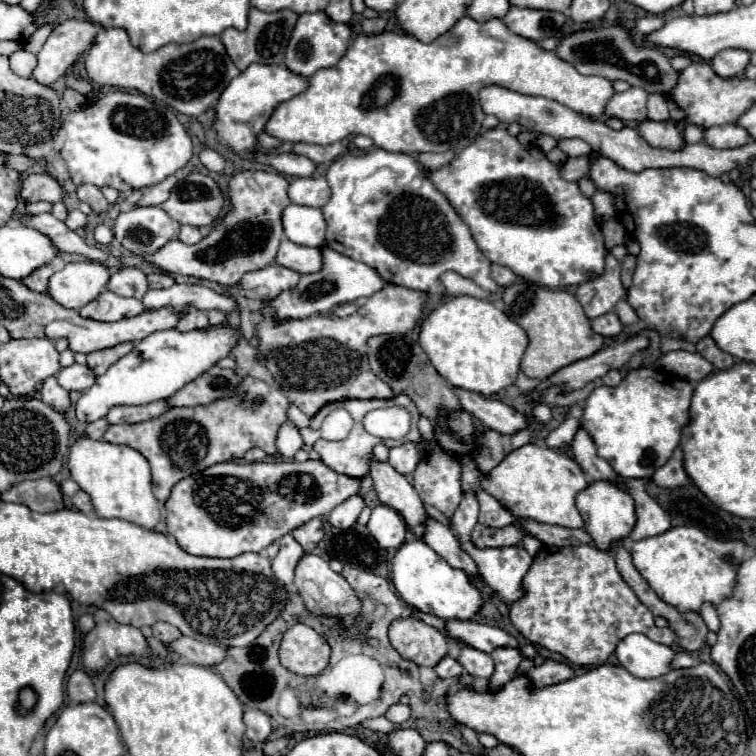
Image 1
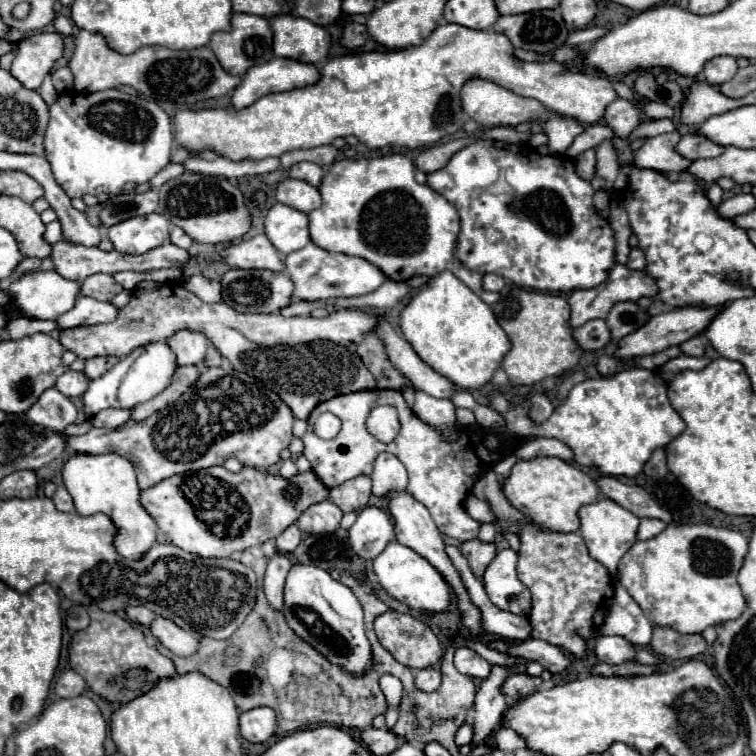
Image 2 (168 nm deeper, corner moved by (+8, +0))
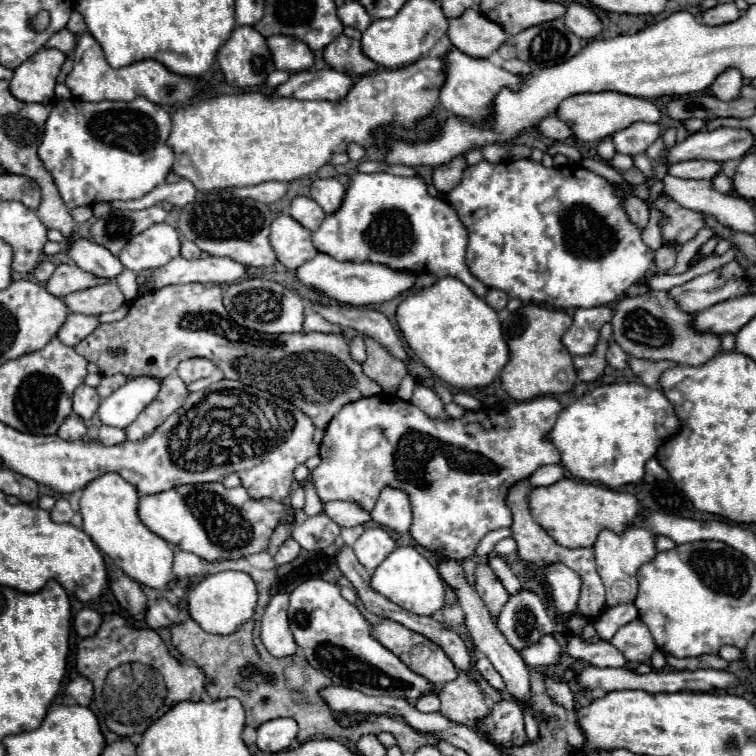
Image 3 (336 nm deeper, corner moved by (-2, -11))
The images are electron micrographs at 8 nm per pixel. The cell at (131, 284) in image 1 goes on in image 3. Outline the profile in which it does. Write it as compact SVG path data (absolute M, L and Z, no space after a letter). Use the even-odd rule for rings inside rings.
M114 282L94 286L94 288L82 290L82 292L74 292L70 296L66 296L64 300L66 300L66 304L72 312L76 312L76 314L96 314L96 316L104 314L104 312L114 312L122 304L126 304L122 290Z

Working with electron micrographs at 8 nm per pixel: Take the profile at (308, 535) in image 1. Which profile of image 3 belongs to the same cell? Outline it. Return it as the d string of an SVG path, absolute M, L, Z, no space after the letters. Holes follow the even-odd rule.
M288 536L288 540L282 544L282 548L278 550L278 554L274 556L274 560L276 560L276 564L278 566L282 566L282 564L288 564L290 560L296 560L296 556L300 554L300 544L292 538L292 536Z

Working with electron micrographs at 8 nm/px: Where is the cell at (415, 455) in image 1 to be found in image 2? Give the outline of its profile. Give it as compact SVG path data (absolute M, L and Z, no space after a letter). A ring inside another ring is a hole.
M380 453L372 471L372 495L386 499L392 493L400 493L408 485L404 465L392 453Z

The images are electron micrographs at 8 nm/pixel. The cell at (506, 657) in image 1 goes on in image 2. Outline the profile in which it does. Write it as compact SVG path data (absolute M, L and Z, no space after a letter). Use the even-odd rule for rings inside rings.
M492 667L492 673L478 687L474 701L474 709L476 709L474 737L472 737L474 747L484 745L488 735L500 727L502 709L506 705L506 697L502 695L500 685L504 683L506 677L508 677L506 667Z

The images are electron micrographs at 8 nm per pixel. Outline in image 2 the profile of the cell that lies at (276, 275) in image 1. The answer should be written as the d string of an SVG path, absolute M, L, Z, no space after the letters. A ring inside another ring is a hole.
M230 269L226 271L220 285L222 285L222 301L240 313L266 313L266 315L278 313L280 309L292 303L292 293L294 293L294 283L286 273L276 273L266 269L262 271Z

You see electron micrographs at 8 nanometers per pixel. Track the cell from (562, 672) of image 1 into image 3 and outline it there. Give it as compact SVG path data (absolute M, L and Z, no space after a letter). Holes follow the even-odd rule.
M514 698L500 700L498 704L494 704L490 716L484 718L484 722L480 722L480 730L498 744L522 744L526 740L526 732L521 703L518 704L518 700Z

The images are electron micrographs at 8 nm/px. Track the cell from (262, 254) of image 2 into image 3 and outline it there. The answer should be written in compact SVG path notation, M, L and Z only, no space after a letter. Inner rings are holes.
M198 258L198 260L170 260L170 264L152 270L148 284L152 288L162 288L168 284L186 284L186 282L216 282L216 284L234 284L248 274L248 266L232 258Z

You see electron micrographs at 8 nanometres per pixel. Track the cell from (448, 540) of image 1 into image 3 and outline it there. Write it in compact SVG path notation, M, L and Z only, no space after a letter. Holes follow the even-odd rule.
M544 636L538 640L538 644L532 644L528 648L520 650L520 656L528 666L550 666L560 660L560 644L554 636Z

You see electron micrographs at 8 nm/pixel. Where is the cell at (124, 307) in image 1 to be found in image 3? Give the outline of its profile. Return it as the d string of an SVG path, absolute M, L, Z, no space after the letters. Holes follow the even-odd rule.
M70 314L66 324L60 328L58 338L66 346L76 346L80 340L84 340L88 334L92 334L100 326L98 316L86 316L86 314Z

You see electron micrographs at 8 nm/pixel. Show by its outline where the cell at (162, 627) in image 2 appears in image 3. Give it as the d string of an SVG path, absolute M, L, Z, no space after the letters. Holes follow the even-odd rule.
M150 600L148 612L146 612L146 624L152 630L160 628L172 628L182 622L182 614L176 606L172 606L168 600Z

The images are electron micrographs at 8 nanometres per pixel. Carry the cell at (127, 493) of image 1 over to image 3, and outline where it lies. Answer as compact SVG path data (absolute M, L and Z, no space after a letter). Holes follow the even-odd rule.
M108 472L82 490L80 514L84 518L84 532L94 540L94 544L110 556L110 560L132 580L146 588L166 590L174 580L172 574L172 548L170 544L148 530L138 518L138 490L134 484L126 482L120 474Z

